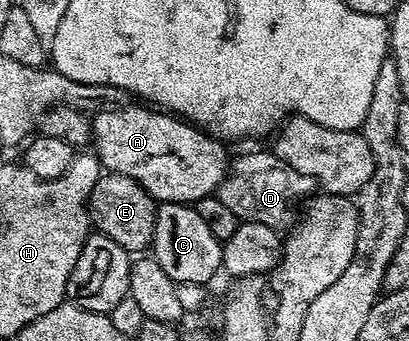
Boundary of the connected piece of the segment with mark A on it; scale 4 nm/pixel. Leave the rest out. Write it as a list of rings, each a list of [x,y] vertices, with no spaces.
[[[130,102],[124,108],[112,108],[106,112],[96,113],[92,117],[93,139],[92,147],[96,157],[101,161],[102,169],[119,174],[127,174],[127,178],[135,178],[153,195],[154,200],[166,204],[196,205],[205,196],[216,193],[217,187],[229,172],[231,155],[224,143],[216,136],[202,132],[200,127],[194,126],[176,115],[165,110],[154,110],[149,106],[136,108],[136,103]]]

